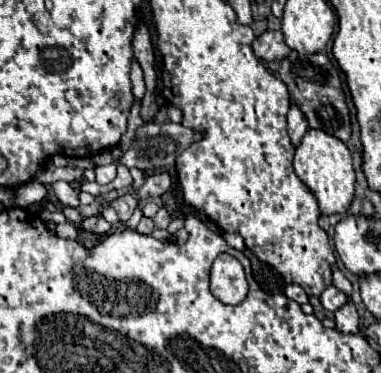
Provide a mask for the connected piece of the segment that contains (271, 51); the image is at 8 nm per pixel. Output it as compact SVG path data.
M282 31L262 33L260 37L256 37L252 47L254 47L254 53L266 61L282 61L290 53L290 47L284 43Z

